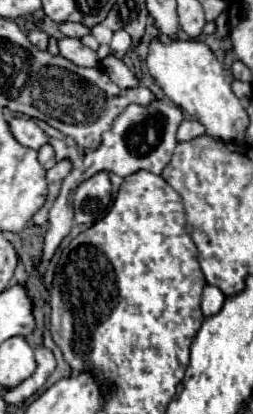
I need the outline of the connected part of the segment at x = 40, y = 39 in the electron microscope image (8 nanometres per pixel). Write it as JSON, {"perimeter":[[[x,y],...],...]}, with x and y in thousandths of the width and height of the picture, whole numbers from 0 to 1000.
{"perimeter":[[[134,70],[111,80],[111,94],[134,114],[150,114],[158,123],[182,123],[190,118],[190,85],[166,75],[166,70]]]}

